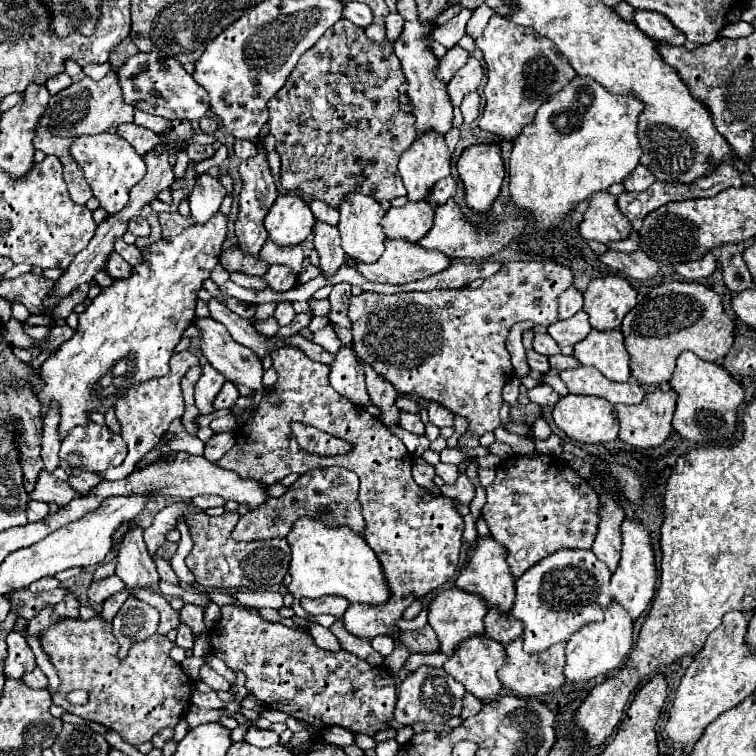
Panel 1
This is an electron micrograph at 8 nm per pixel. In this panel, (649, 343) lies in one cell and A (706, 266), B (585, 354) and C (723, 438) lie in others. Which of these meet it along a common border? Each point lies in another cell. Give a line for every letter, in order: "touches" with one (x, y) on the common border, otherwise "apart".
A: touches (688, 281)
B: touches (627, 352)
C: touches (691, 352)

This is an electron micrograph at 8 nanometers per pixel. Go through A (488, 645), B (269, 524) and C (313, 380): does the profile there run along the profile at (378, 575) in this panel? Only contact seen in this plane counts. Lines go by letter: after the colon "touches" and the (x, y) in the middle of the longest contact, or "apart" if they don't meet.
A: apart
B: touches (323, 524)
C: touches (383, 572)

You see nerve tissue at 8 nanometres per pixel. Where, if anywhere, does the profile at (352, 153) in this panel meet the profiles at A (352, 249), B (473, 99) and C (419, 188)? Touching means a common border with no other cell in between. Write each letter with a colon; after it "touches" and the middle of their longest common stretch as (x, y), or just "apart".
A: touches (358, 192)
B: apart
C: touches (397, 167)

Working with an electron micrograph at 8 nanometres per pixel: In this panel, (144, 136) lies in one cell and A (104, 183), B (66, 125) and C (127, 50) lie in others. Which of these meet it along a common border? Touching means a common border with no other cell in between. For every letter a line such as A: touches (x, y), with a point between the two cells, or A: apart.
A: touches (130, 143)
B: touches (123, 122)
C: apart

